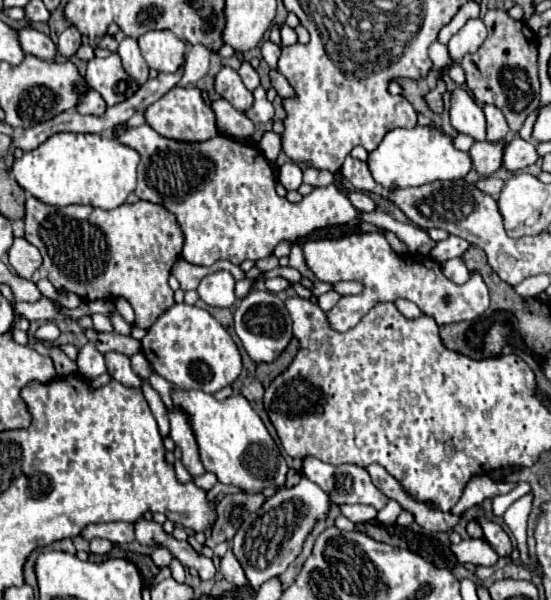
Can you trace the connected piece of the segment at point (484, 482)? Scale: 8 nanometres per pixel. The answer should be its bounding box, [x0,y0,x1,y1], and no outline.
[451,474,517,514]

